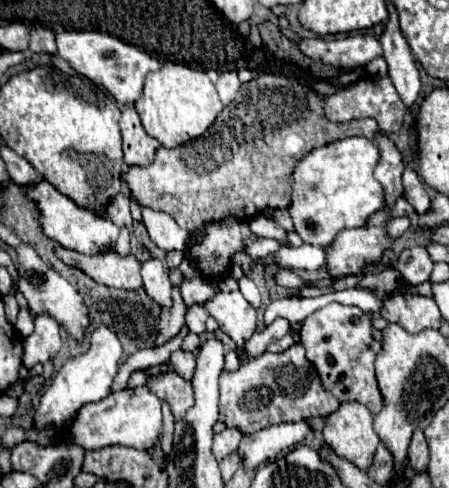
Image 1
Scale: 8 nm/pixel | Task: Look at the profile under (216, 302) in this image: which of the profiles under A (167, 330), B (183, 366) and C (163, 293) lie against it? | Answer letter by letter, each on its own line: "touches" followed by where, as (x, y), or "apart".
A: apart
B: apart
C: apart

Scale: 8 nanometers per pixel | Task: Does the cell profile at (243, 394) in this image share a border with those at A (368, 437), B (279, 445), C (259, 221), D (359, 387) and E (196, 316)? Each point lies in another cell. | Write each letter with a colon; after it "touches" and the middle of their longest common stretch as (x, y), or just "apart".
A: touches (334, 410)
B: touches (275, 425)
C: apart
D: touches (316, 372)
E: apart

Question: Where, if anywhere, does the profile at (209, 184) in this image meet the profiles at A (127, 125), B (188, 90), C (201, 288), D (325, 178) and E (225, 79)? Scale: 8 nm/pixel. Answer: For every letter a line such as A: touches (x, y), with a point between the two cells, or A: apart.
A: touches (145, 165)
B: touches (198, 136)
C: apart
D: touches (311, 150)
E: touches (235, 95)

